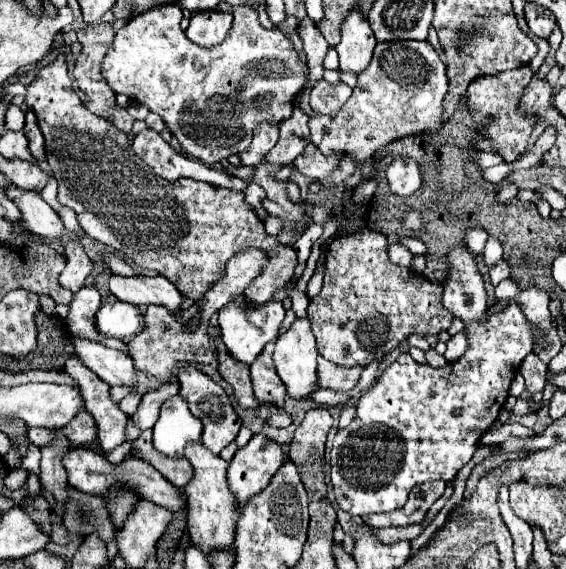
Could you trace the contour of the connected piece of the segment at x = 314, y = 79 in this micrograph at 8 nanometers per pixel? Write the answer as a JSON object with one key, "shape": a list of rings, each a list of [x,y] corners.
{"shape":[[[303,18],[299,22],[297,30],[299,30],[299,36],[303,40],[303,50],[307,54],[307,64],[309,64],[309,80],[307,80],[307,86],[303,88],[301,96],[295,100],[295,106],[301,106],[301,98],[303,98],[305,90],[307,88],[313,88],[323,78],[323,58],[325,58],[325,54],[329,50],[329,44],[323,38],[323,34],[319,32],[319,28],[309,18]]]}

